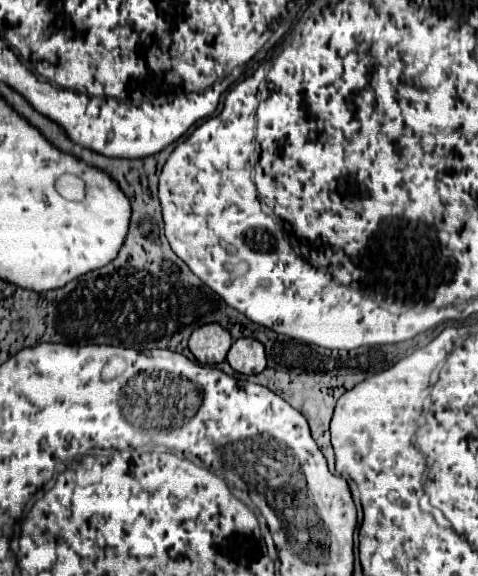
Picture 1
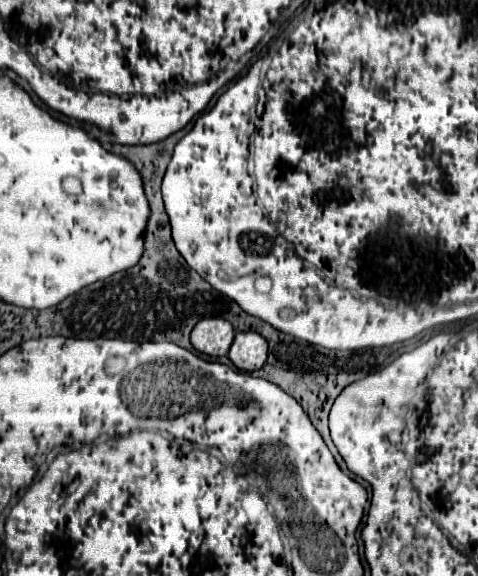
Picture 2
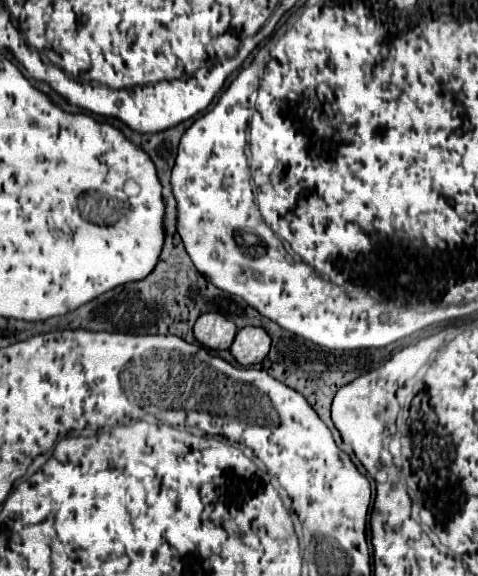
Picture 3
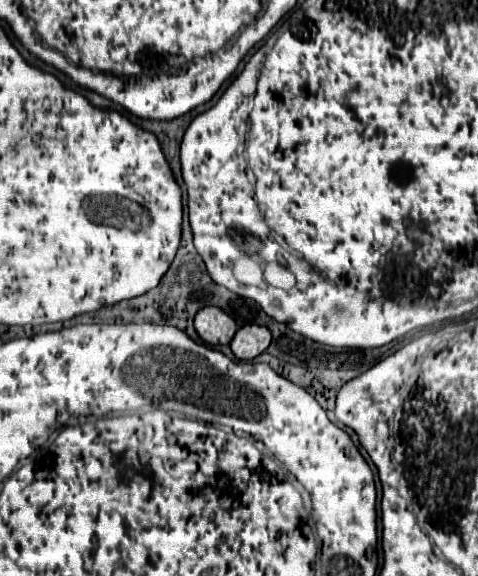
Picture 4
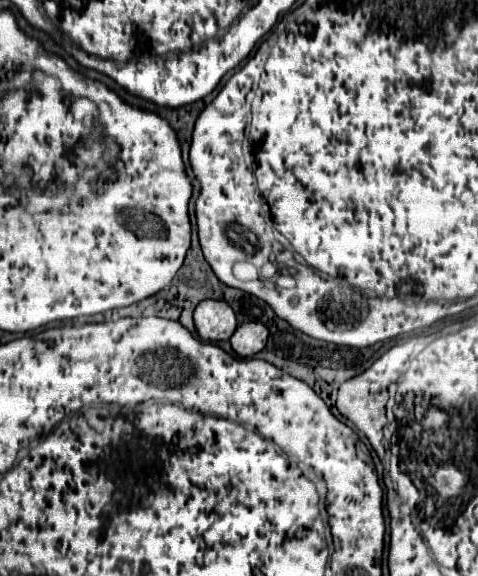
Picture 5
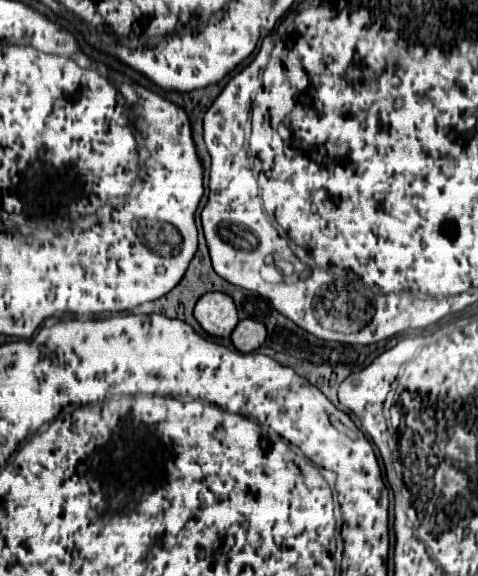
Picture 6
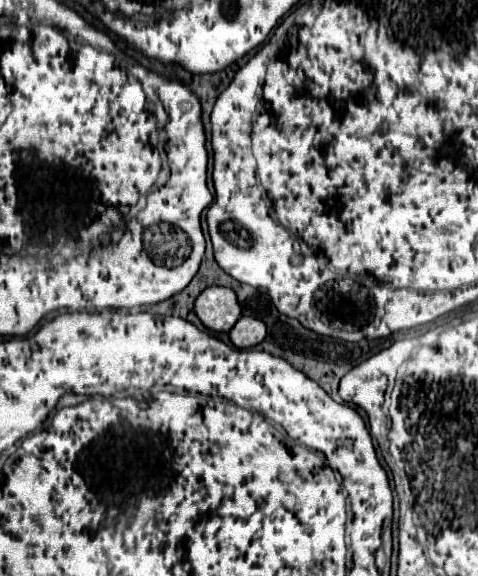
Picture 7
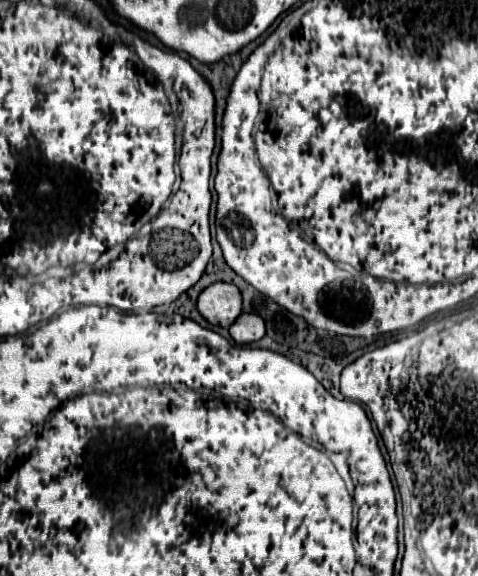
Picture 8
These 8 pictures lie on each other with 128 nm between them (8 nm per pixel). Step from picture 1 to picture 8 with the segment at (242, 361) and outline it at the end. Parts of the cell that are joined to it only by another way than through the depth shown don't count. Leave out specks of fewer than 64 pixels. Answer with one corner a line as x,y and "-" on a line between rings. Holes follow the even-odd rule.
240,314
230,326
230,336
236,344
252,344
264,336
264,320
258,314

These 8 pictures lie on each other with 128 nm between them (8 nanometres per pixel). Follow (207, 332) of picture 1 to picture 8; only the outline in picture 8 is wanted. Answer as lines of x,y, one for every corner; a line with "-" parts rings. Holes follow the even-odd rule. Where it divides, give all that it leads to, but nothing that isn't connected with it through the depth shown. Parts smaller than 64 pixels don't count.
216,282
198,296
198,312
212,324
228,328
242,312
242,296
234,284

